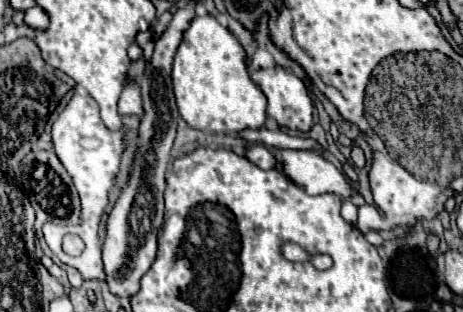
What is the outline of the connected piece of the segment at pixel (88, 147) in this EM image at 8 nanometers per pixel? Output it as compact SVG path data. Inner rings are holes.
M74 93L72 99L66 103L64 111L58 115L56 123L52 125L52 143L54 143L54 151L58 155L58 159L62 161L62 165L66 167L66 171L70 173L78 193L80 193L80 201L82 201L82 221L80 225L72 225L66 227L64 231L56 233L52 231L52 225L46 223L44 225L44 239L50 247L50 251L64 263L64 265L72 265L76 267L82 277L86 281L90 279L100 279L104 281L104 267L102 267L102 245L98 241L98 227L100 227L100 219L108 207L108 191L114 185L114 177L118 173L120 167L120 157L124 151L124 131L108 131L108 127L104 127L96 101L90 95L78 95ZM66 233L76 233L84 239L86 249L80 257L70 257L62 251L62 237Z

